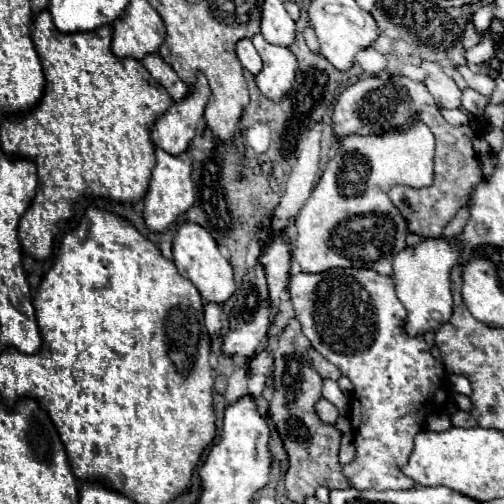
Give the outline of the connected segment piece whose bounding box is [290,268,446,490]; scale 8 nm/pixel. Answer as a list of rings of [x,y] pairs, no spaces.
[[[370,268],[294,274],[290,278],[290,298],[312,348],[352,380],[360,402],[352,404],[350,412],[356,458],[344,466],[346,478],[360,490],[412,488],[414,482],[400,472],[400,464],[406,464],[414,436],[424,428],[426,416],[444,410],[446,376],[440,362],[436,368],[424,338],[410,338],[400,330],[404,306],[394,292],[392,276],[380,276]]]

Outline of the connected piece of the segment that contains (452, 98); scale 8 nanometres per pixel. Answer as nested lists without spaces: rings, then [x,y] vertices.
[[[428,64],[430,76],[426,78],[426,86],[430,94],[434,96],[436,104],[442,108],[460,108],[460,96],[462,90],[454,84],[454,80],[436,64]]]

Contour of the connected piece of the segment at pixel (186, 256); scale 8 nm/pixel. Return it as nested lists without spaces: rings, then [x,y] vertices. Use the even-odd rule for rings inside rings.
[[[182,222],[174,234],[174,244],[172,244],[172,252],[174,252],[174,264],[178,268],[178,272],[192,280],[192,284],[200,290],[202,298],[208,302],[226,302],[234,290],[234,278],[232,278],[232,266],[230,262],[220,254],[216,240],[210,236],[210,232],[204,226],[198,226],[194,222]]]

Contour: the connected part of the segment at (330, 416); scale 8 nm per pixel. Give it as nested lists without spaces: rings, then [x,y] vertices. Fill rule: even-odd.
[[[320,398],[318,400],[318,404],[316,404],[316,412],[318,412],[318,416],[320,416],[320,420],[324,420],[324,422],[336,422],[338,420],[338,408],[332,404],[332,402],[328,402],[326,398]]]

